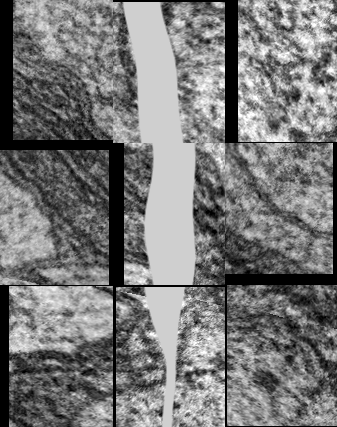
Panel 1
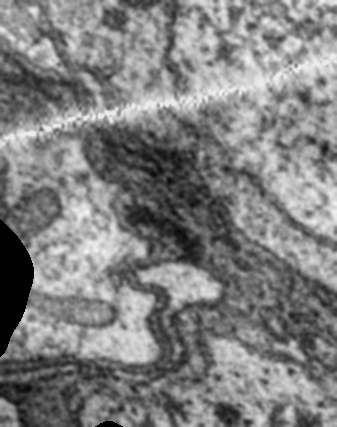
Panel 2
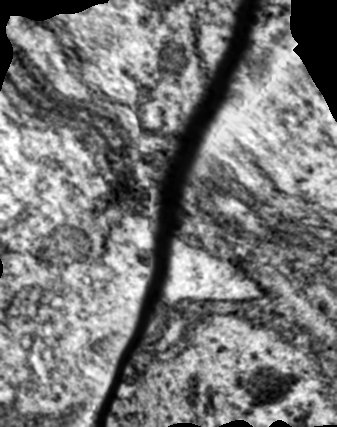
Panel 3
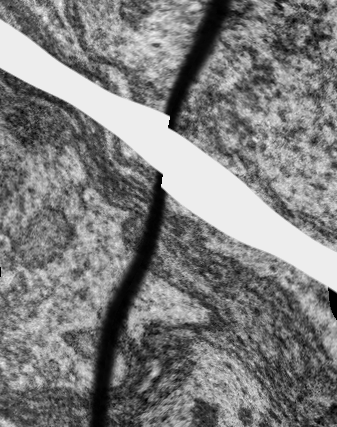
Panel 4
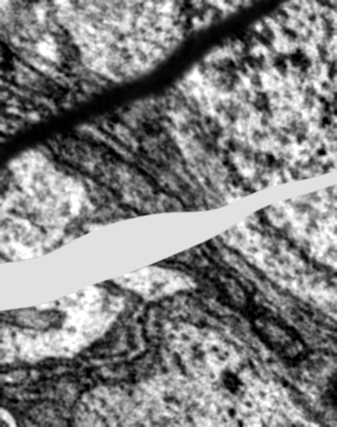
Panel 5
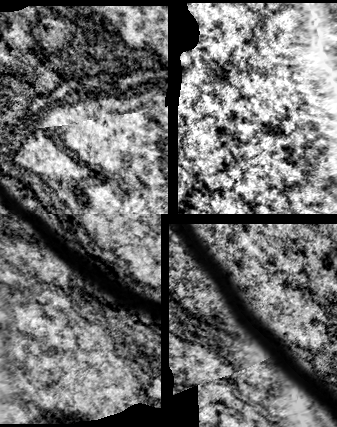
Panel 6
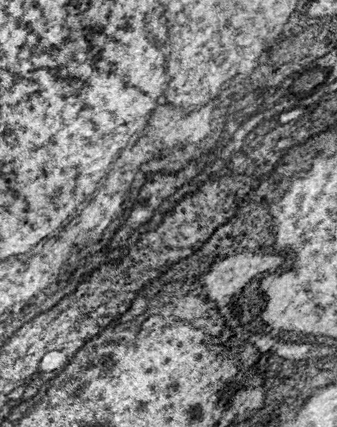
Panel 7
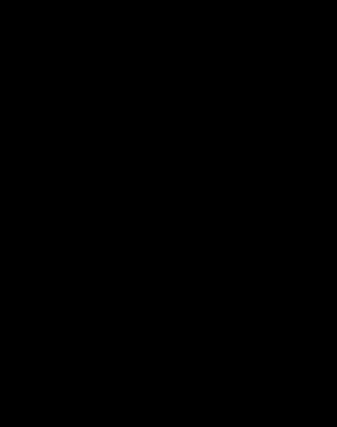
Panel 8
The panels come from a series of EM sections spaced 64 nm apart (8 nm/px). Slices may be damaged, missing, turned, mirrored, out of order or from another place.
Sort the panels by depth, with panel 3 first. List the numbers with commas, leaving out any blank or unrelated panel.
3, 4, 2, 5, 1, 6, 7

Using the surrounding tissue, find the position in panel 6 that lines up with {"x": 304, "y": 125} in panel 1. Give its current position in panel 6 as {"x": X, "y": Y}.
{"x": 257, "y": 82}

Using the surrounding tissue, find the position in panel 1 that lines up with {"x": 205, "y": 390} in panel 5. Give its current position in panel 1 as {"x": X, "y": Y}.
{"x": 236, "y": 386}

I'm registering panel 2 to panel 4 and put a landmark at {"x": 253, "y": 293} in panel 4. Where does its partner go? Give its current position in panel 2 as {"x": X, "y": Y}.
{"x": 290, "y": 279}

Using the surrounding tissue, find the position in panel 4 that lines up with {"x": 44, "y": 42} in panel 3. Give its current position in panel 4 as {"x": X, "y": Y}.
{"x": 58, "y": 7}

